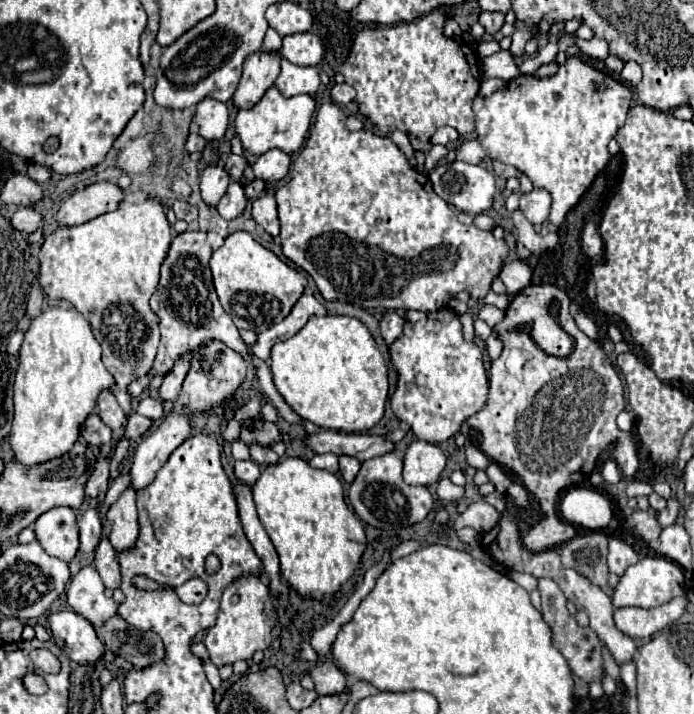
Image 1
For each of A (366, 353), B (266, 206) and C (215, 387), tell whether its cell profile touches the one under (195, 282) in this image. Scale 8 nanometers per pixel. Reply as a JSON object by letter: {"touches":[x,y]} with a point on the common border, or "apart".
{"A":{"touches":[285,400]},"B":"apart","C":{"touches":[225,345]}}

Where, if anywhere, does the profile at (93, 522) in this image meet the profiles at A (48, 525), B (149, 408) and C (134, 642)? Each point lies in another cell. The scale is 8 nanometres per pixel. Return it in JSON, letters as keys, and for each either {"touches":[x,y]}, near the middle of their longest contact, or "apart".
{"A":{"touches":[78,532]},"B":"apart","C":"apart"}

